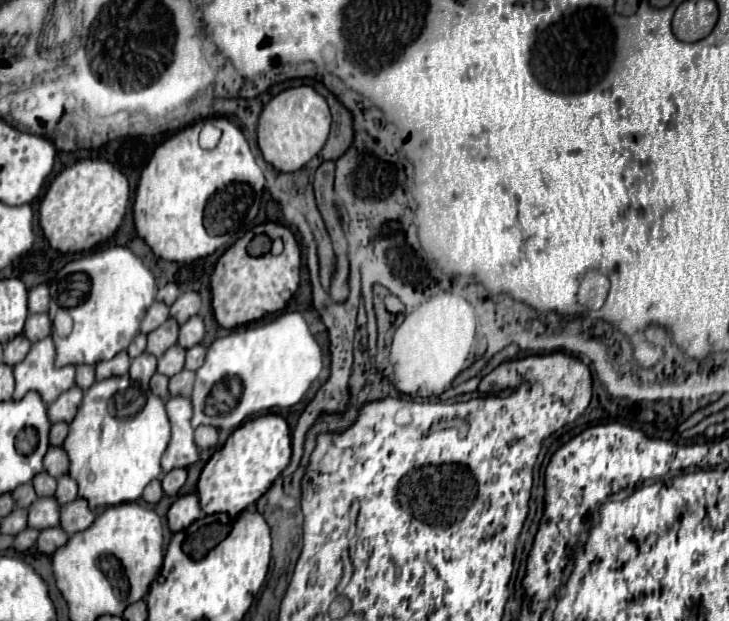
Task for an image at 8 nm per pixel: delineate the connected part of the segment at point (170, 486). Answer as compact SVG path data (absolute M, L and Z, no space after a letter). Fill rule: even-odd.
M171 469L169 473L163 475L161 485L163 485L163 491L167 495L177 495L179 489L185 485L185 481L187 481L187 471L185 469Z

